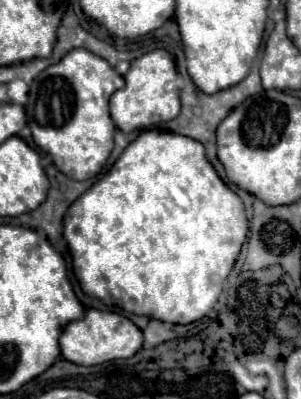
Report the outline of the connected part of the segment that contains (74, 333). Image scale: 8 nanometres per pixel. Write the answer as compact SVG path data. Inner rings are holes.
M88 310L84 318L70 322L60 336L60 350L62 356L74 364L82 366L96 366L116 358L130 358L142 348L142 330L130 322L126 316L118 312L104 312L104 310Z

